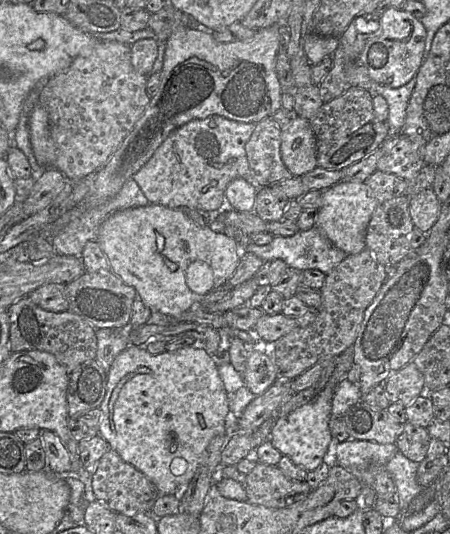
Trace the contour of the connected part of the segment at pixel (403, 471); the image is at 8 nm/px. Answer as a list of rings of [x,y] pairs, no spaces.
[[[397,452],[385,465],[395,484],[402,513],[407,511],[411,501],[425,490],[416,479],[418,465],[419,463],[410,461],[401,452]]]

